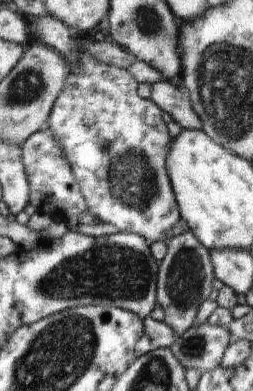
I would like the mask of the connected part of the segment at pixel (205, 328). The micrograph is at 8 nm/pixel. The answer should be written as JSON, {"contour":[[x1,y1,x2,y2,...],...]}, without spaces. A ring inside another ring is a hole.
{"contour":[[206,322,198,327,192,326,186,333,177,336,170,345,170,351,185,370,193,368,205,372,221,365,230,343,227,326,219,327]]}

